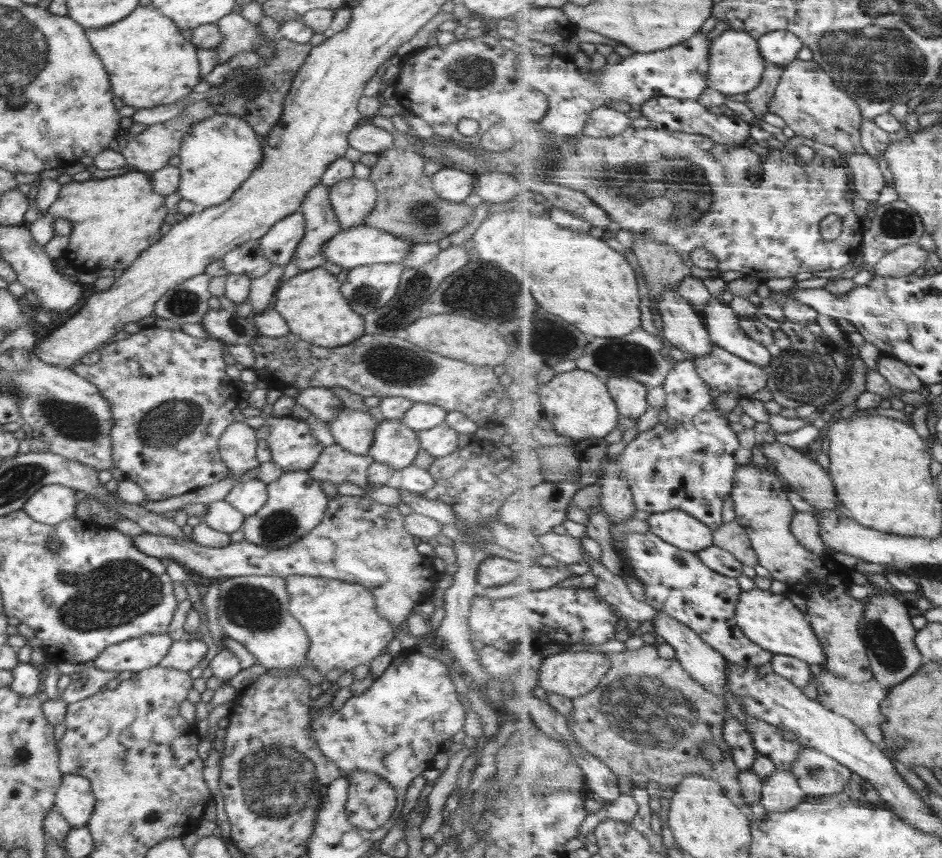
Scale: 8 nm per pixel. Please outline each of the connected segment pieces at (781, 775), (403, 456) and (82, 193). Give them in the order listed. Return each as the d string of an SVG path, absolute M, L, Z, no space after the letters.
M778 770L764 784L761 804L770 812L791 812L810 799L800 786L798 777L790 770Z
M394 419L378 422L368 455L376 462L390 464L394 471L402 471L423 461L416 431L408 428L401 420Z
M130 170L120 176L61 185L58 199L47 213L72 222L70 244L64 253L68 265L78 272L98 274L110 269L128 270L146 248L160 242L160 228L170 213L165 198L155 193L150 174Z

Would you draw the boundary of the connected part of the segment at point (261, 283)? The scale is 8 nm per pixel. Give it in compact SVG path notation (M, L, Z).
M275 266L261 278L252 279L248 300L250 309L256 314L264 311L265 307L272 302L274 292L278 290L281 279L285 272L285 266Z

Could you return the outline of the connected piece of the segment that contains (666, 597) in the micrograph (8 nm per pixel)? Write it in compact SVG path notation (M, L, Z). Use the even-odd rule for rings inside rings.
M630 532L626 535L624 549L618 547L616 552L623 558L624 571L632 572L646 585L648 604L691 626L708 644L722 651L729 662L742 666L774 662L776 653L750 639L738 625L738 604L746 591L739 579L710 568L697 552L680 548L658 533Z

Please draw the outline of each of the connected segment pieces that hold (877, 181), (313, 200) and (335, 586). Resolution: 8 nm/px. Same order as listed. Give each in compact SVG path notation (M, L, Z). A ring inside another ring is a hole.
M854 154L848 163L854 172L856 195L872 203L878 200L888 186L888 178L882 172L878 159L872 155Z
M320 182L312 188L298 211L305 217L306 229L291 262L302 273L323 267L327 262L324 247L341 227L332 211L328 189Z
M298 574L286 576L284 580L286 581L286 591L290 593L288 610L294 618L298 619L310 637L310 648L308 648L306 660L310 660L310 664L320 674L326 675L332 671L333 667L340 669L342 674L349 671L352 673L356 666L370 665L374 658L388 652L390 642L397 639L396 632L400 632L404 628L403 624L394 624L376 611L374 595L362 585L322 578L322 576L298 576Z

